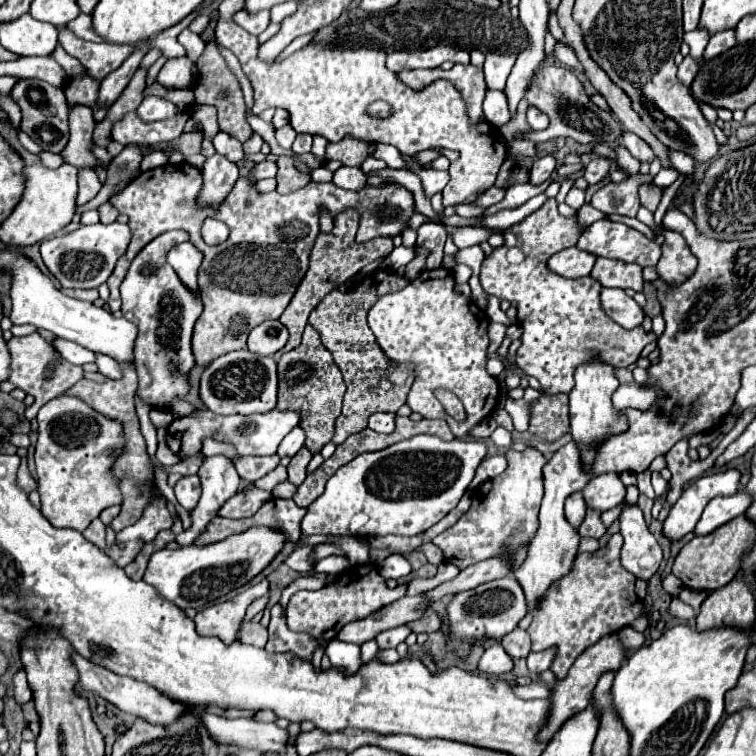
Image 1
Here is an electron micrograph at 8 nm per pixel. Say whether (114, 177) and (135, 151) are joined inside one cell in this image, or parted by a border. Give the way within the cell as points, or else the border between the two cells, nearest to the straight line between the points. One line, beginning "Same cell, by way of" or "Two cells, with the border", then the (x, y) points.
Same cell, by way of (120, 161)

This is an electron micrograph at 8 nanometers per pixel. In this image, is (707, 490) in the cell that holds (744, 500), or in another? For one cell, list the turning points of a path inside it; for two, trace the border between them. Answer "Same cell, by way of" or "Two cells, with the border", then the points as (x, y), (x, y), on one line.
Two cells, with the border (693, 531), (701, 519), (705, 506), (713, 498), (722, 495), (732, 496), (741, 488)

